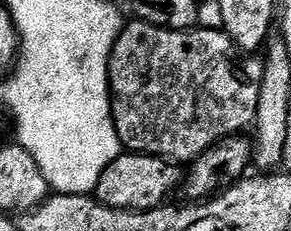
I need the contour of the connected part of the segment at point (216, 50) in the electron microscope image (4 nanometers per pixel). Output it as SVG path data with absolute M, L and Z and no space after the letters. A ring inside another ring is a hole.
M131 20L123 27L119 33L119 38L115 42L115 47L109 60L109 84L111 85L111 119L115 121L117 136L120 143L128 151L136 154L156 154L158 158L168 159L176 164L190 164L195 159L225 138L242 135L250 131L255 124L255 113L259 103L259 79L263 76L263 62L242 62L241 51L231 38L222 29L203 30L196 28L193 30L166 30L163 26L155 26L152 22L142 20Z

